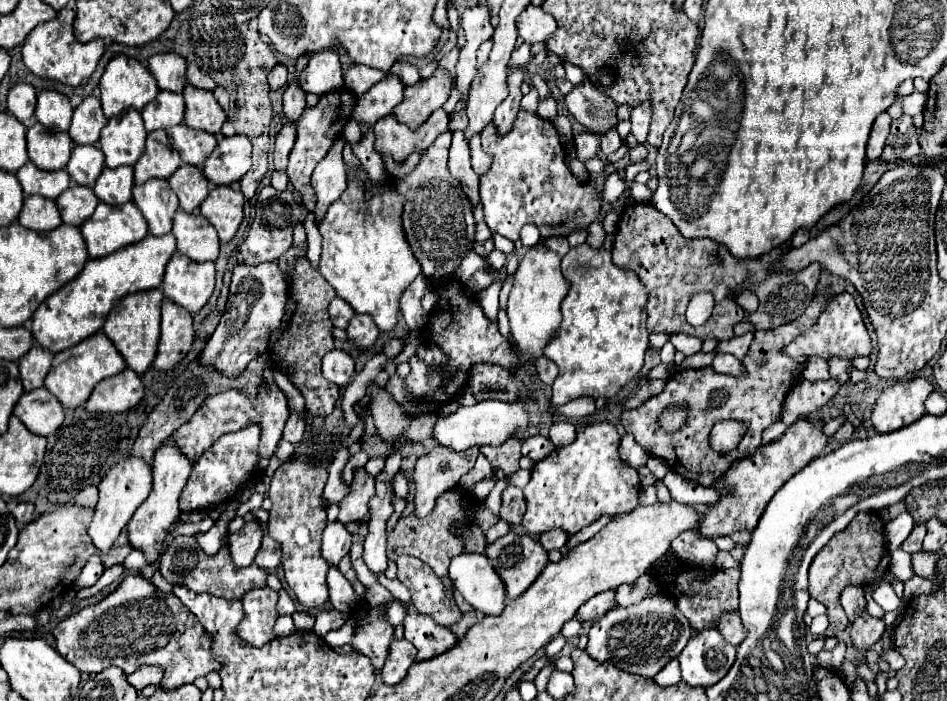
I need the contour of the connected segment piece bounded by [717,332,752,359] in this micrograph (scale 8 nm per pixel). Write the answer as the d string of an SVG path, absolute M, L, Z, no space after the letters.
M747 332L739 337L734 337L731 340L719 342L717 349L719 352L730 353L739 359L743 359L749 350L752 342L752 333Z

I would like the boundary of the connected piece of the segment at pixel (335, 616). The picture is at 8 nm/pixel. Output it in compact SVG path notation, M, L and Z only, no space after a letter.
M323 610L323 612L319 612L319 616L317 616L317 620L315 620L313 632L315 632L317 636L325 636L327 632L341 628L341 626L345 624L345 620L347 620L347 616L341 616L339 612L331 612L331 610L327 612L327 610Z

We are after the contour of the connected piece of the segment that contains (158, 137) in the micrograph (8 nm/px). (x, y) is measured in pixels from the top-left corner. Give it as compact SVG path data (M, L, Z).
M163 130L149 132L143 156L135 162L135 184L145 184L149 178L169 178L181 164L177 150L171 148Z

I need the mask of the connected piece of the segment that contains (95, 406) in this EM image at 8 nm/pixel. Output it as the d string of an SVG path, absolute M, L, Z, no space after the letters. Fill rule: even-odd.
M125 368L121 374L101 380L101 384L97 384L93 394L89 396L85 408L89 412L121 414L135 408L141 402L141 398L143 398L141 378L131 368Z

